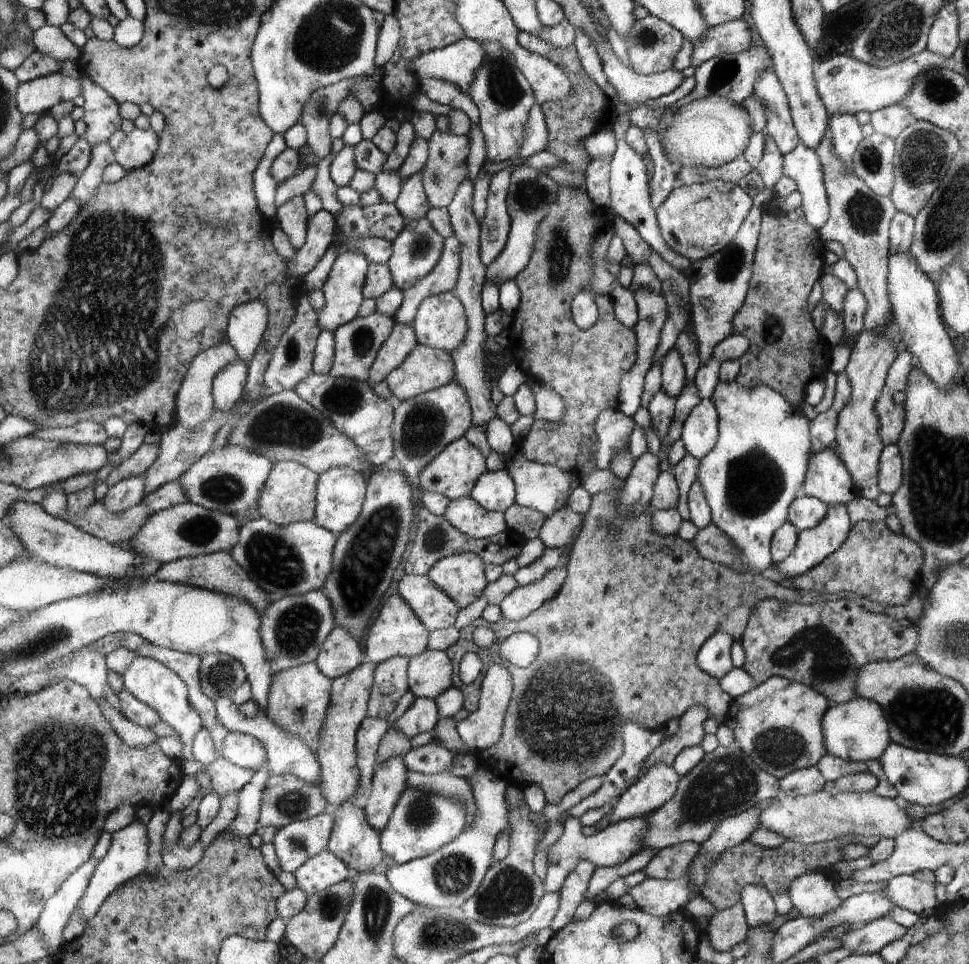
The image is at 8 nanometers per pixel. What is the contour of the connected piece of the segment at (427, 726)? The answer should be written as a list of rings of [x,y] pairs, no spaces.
[[[418,697],[413,707],[393,724],[395,730],[403,732],[409,740],[419,734],[432,733],[439,722],[439,706],[431,698]]]

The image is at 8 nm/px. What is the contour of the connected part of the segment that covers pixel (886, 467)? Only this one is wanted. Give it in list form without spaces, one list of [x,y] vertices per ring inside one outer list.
[[[896,444],[883,447],[878,458],[877,490],[891,496],[901,484],[902,464]]]

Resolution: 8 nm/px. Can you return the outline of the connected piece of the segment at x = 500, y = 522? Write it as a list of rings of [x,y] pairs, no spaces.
[[[471,496],[450,501],[444,517],[465,536],[470,536],[475,540],[487,540],[509,530],[505,514],[489,512]]]

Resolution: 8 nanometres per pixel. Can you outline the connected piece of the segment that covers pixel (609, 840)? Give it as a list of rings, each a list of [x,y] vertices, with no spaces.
[[[565,812],[567,818],[562,822],[563,833],[558,841],[551,844],[547,859],[547,874],[544,882],[545,892],[555,894],[563,888],[567,876],[577,868],[581,860],[588,860],[599,868],[615,868],[619,864],[629,862],[644,850],[647,840],[647,832],[651,830],[651,824],[647,824],[647,816],[635,816],[629,820],[621,820],[615,824],[610,824],[602,831],[593,836],[583,836],[581,832],[582,822],[579,818],[571,816]]]

